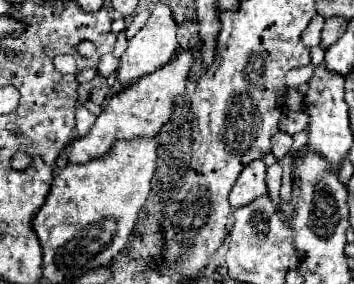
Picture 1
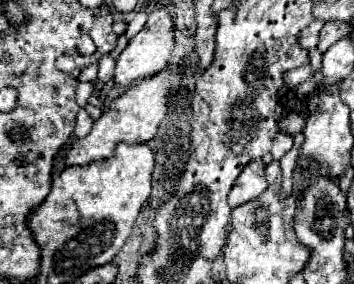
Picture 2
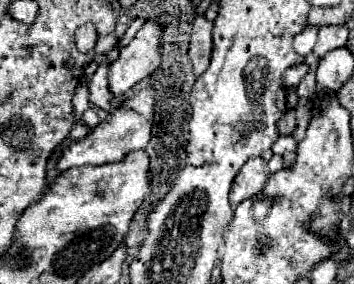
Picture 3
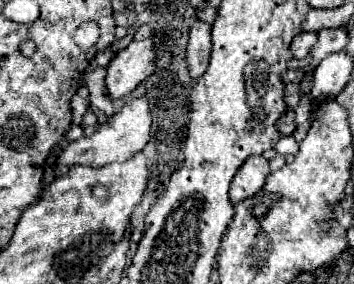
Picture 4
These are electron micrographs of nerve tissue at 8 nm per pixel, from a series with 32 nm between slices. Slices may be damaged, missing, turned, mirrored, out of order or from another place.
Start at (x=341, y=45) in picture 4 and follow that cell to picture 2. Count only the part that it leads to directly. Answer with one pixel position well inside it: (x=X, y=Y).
(x=333, y=32)

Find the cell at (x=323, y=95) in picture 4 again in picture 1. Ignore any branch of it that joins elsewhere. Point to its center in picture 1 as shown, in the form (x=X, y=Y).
(x=339, y=58)

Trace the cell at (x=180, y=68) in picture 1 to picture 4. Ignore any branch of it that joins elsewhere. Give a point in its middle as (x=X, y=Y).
(x=128, y=132)

